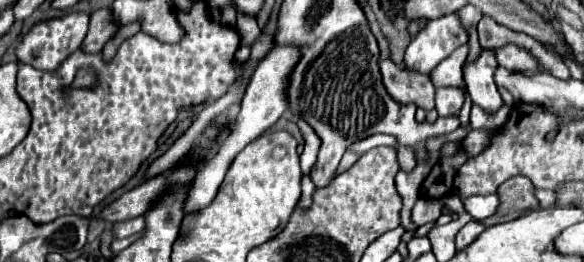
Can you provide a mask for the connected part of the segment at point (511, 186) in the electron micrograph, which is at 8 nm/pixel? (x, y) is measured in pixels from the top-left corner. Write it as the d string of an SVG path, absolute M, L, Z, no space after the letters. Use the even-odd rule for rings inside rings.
M513 177L509 181L505 181L497 189L497 197L499 197L497 211L489 219L481 221L485 227L497 225L497 223L507 223L529 211L539 209L539 201L535 197L535 187L527 177Z

